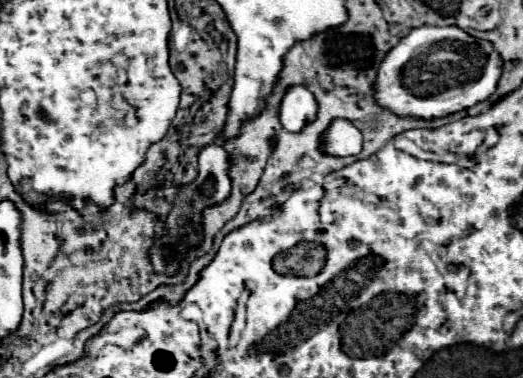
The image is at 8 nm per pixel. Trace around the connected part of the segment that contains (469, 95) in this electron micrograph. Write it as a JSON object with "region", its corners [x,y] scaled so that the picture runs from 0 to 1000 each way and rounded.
{"region":[[[801,69],[801,74],[790,74],[736,148],[717,217],[721,270],[763,307],[801,307],[816,317],[843,312],[931,265],[950,233],[958,180],[962,180],[962,153],[954,148],[954,138],[943,127],[939,111],[904,101],[878,69]]]}

